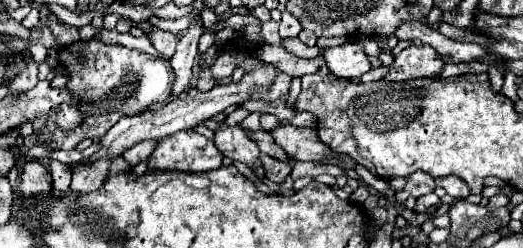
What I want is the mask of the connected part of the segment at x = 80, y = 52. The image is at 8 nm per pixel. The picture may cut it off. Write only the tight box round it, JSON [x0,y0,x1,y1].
[38,37,174,149]

